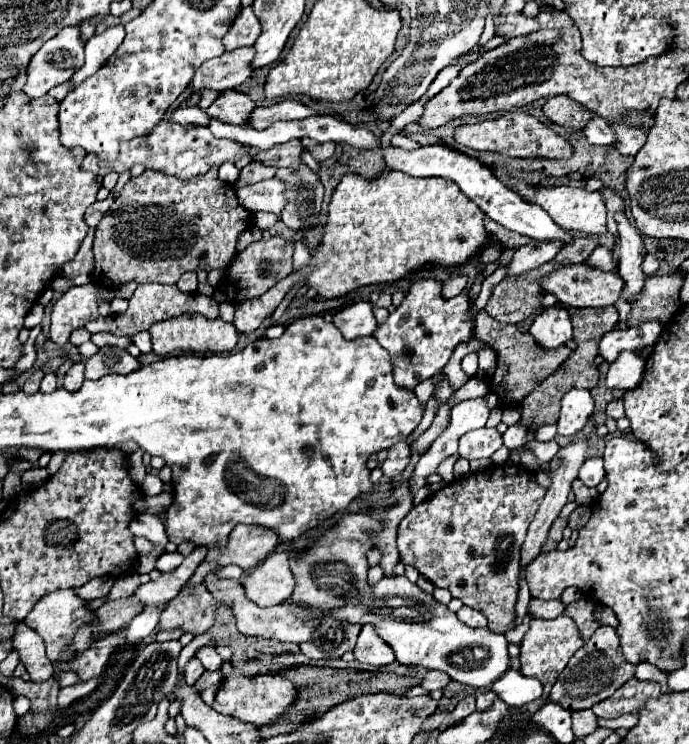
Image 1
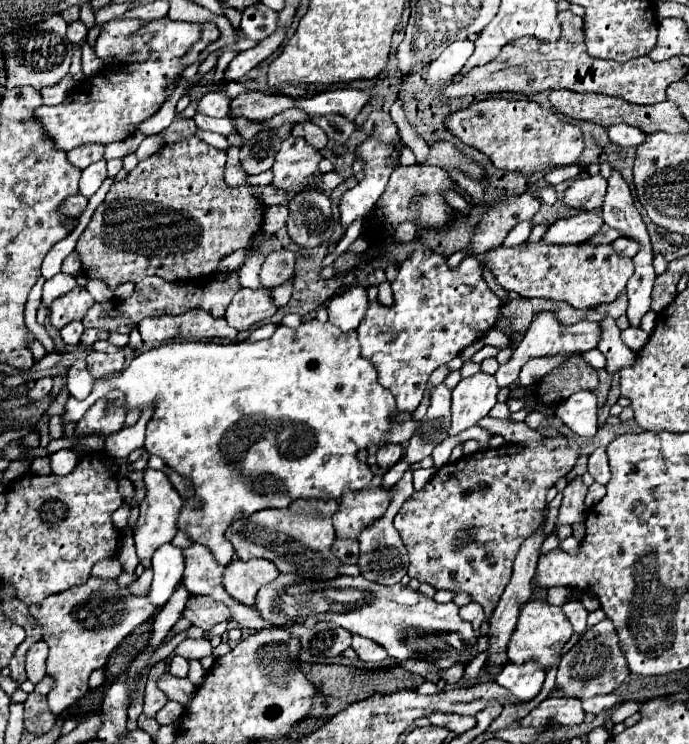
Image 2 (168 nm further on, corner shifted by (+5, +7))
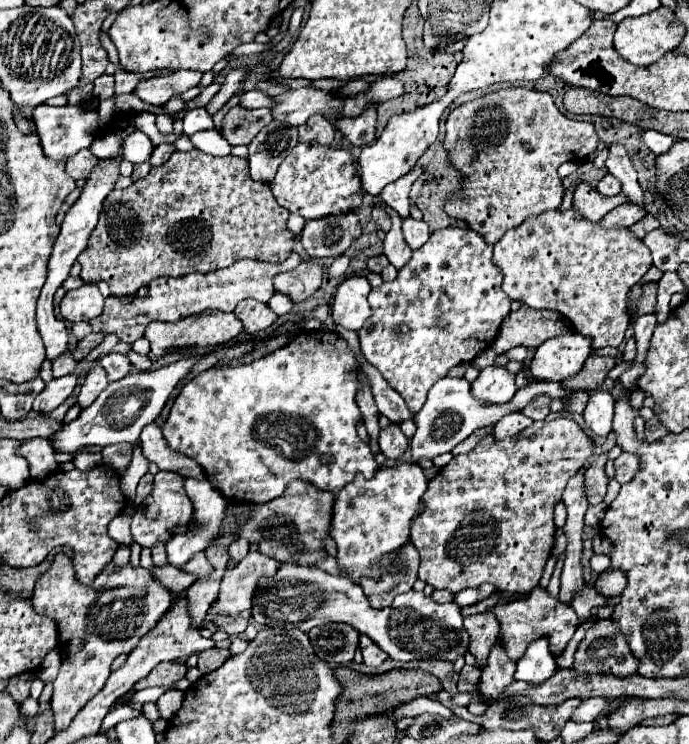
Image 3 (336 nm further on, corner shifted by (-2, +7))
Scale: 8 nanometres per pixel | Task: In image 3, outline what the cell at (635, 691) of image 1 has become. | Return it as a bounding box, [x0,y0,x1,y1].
[571,698,607,722]

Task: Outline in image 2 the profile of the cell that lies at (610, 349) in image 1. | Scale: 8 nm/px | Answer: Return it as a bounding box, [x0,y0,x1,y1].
[496,312,600,386]

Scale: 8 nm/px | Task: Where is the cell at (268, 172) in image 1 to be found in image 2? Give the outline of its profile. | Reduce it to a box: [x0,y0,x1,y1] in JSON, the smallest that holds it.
[240,128,280,174]

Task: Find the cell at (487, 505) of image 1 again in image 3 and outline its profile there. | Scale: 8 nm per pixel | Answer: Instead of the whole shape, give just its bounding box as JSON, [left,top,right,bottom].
[411,418,593,594]

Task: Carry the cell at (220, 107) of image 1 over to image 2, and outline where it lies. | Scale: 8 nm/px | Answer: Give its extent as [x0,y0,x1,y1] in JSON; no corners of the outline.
[232,92,294,120]

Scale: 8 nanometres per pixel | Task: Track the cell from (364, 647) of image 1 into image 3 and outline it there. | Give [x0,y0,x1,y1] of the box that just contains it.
[359,636,389,666]

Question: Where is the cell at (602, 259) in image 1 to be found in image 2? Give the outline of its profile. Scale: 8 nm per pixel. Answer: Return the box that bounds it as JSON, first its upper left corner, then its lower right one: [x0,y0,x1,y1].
[612,238,640,258]

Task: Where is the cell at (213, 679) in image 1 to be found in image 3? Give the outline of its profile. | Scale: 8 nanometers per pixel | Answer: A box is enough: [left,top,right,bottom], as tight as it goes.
[199,648,229,674]

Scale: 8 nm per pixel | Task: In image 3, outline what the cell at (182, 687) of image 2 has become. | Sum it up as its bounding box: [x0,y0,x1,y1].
[133,662,187,690]

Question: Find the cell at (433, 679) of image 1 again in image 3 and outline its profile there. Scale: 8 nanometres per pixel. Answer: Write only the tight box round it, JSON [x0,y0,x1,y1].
[457,666,481,692]

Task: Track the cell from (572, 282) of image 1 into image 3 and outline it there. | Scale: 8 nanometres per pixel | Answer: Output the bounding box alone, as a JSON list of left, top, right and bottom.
[493,210,653,348]

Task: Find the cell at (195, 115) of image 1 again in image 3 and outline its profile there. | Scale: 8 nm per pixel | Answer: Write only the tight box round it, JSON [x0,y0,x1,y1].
[239,90,273,108]

